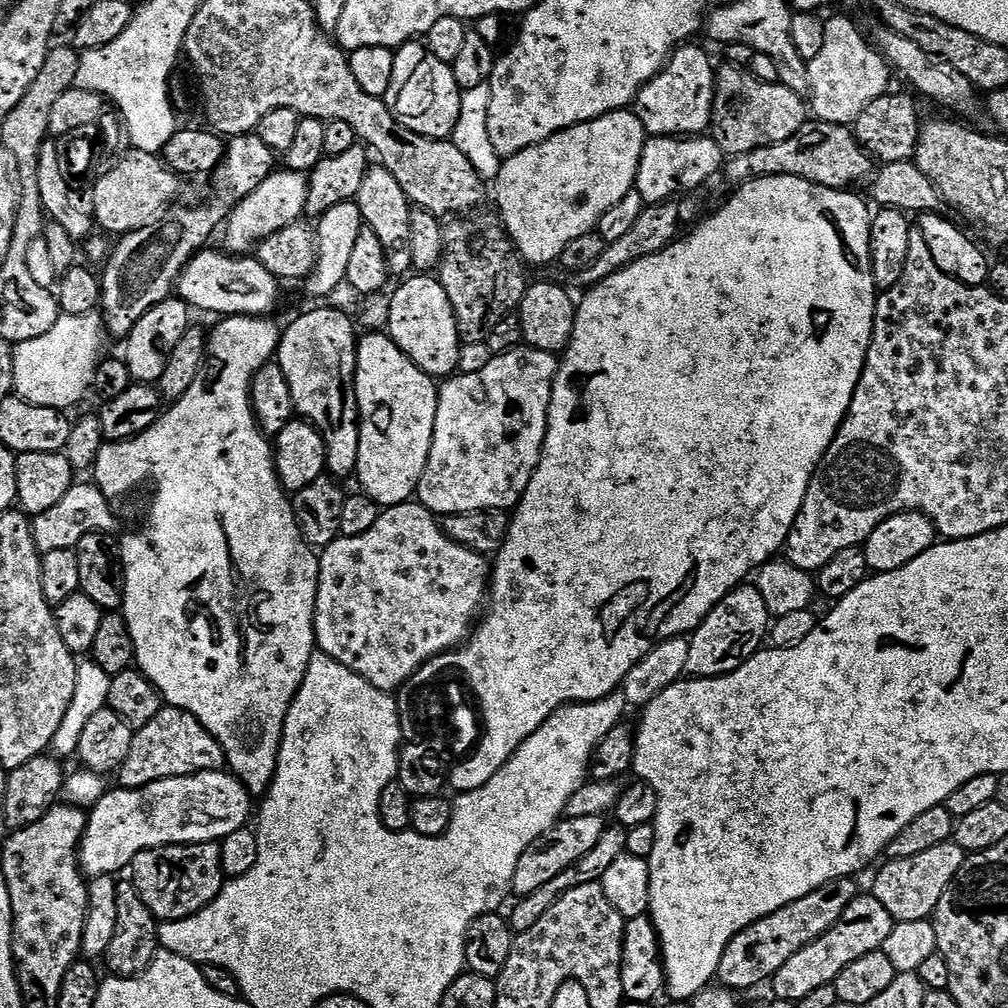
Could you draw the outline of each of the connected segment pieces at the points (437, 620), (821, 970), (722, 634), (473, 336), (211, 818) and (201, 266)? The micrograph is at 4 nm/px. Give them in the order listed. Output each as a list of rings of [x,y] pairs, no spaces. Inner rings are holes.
[[[409,502],[406,504],[399,504],[393,508],[383,509],[378,518],[378,522],[374,522],[374,526],[370,526],[370,530],[366,530],[366,534],[358,534],[357,536],[340,536],[334,542],[330,542],[330,546],[326,546],[319,553],[320,558],[320,577],[318,578],[318,594],[316,595],[316,617],[314,618],[314,630],[316,631],[316,647],[319,651],[324,652],[330,658],[334,658],[334,662],[342,662],[342,666],[346,666],[346,670],[350,670],[354,674],[358,674],[362,678],[366,678],[366,682],[370,682],[370,686],[374,686],[378,690],[389,694],[396,694],[403,688],[404,683],[417,672],[423,664],[428,660],[432,660],[436,656],[440,656],[444,652],[450,652],[454,648],[460,647],[465,640],[468,639],[470,633],[473,631],[474,625],[481,619],[482,613],[486,608],[486,601],[490,596],[490,581],[492,579],[492,569],[490,567],[489,557],[478,554],[474,550],[470,550],[466,546],[462,546],[458,542],[454,542],[450,537],[444,533],[441,521],[437,519],[434,513],[423,504],[419,502]]]
[[[861,894],[842,914],[842,918],[822,938],[818,938],[810,946],[798,950],[782,970],[773,976],[770,981],[772,996],[778,1000],[797,1001],[806,998],[813,990],[818,990],[818,986],[826,986],[833,983],[850,966],[850,962],[858,962],[862,954],[870,954],[883,949],[886,938],[890,938],[890,930],[893,926],[892,915],[878,898],[871,894]]]
[[[745,582],[735,588],[708,617],[691,633],[688,645],[690,654],[686,661],[686,673],[692,678],[725,676],[741,668],[751,656],[765,647],[770,636],[770,615],[766,600],[757,585]]]
[[[477,211],[451,221],[452,225],[444,228],[444,255],[438,265],[438,279],[446,290],[450,302],[454,306],[454,314],[458,322],[460,339],[465,344],[470,342],[485,342],[491,331],[508,315],[515,313],[520,307],[524,291],[528,289],[529,277],[524,277],[525,261],[509,235],[504,230],[499,215],[491,211]]]
[[[231,771],[199,772],[193,776],[166,778],[150,782],[141,788],[113,787],[105,791],[97,804],[88,812],[88,825],[80,843],[80,866],[85,877],[116,876],[131,865],[132,859],[151,848],[164,848],[167,844],[211,844],[225,840],[234,830],[242,830],[254,816],[254,797],[242,786]]]
[[[201,250],[182,270],[175,291],[189,309],[217,312],[217,317],[263,316],[272,314],[280,300],[281,281],[252,254],[229,254],[227,251]]]

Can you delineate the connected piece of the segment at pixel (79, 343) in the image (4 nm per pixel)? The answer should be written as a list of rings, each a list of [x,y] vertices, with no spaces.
[[[99,311],[88,315],[61,315],[40,338],[13,347],[12,379],[15,393],[34,405],[68,410],[91,389],[94,370],[100,365],[106,329]]]

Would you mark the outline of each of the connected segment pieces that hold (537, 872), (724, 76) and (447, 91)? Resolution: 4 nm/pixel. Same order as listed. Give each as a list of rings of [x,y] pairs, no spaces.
[[[595,816],[594,818],[562,818],[546,834],[534,838],[526,850],[522,850],[522,858],[518,858],[518,866],[514,866],[514,882],[512,883],[511,895],[519,898],[535,894],[541,886],[546,886],[553,878],[558,878],[578,858],[586,858],[594,845],[602,839],[606,827],[605,817]]]
[[[724,66],[724,69],[721,67],[717,71],[710,137],[720,147],[725,157],[746,154],[750,150],[758,150],[758,146],[774,146],[774,142],[786,142],[786,138],[794,138],[794,134],[802,130],[809,116],[810,108],[805,97],[799,92],[790,90],[785,84],[762,82],[744,66]]]
[[[409,42],[395,49],[393,80],[386,103],[406,130],[414,130],[414,134],[422,134],[431,140],[449,139],[458,122],[461,95],[452,65],[434,58],[427,43]]]

